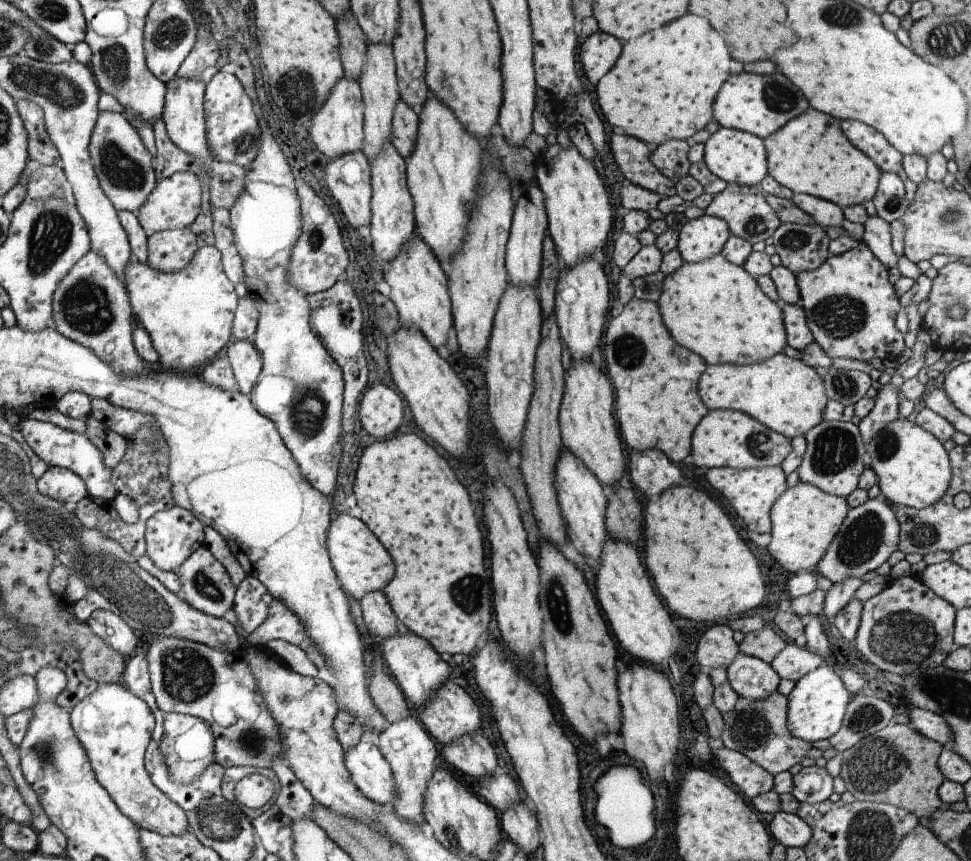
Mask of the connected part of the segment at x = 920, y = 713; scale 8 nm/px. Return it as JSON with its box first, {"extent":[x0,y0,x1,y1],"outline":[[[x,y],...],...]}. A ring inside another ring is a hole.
{"extent":[905,707,952,747],"outline":[[[914,707],[912,710],[905,710],[909,716],[908,726],[926,738],[939,742],[947,747],[952,744],[951,730],[947,722],[933,712]]]}

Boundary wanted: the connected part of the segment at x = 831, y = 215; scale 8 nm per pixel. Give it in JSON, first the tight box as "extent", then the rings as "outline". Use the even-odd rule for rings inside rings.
{"extent":[790,193,845,228],"outline":[[[793,193],[790,200],[822,228],[840,227],[845,218],[841,206],[812,195]]]}

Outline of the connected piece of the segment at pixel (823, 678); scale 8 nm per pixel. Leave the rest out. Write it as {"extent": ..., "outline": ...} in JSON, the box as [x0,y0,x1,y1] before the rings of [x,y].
{"extent":[787,664,853,744],"outline":[[[826,664],[799,678],[793,691],[787,696],[789,707],[787,721],[789,731],[799,739],[812,744],[816,740],[829,739],[842,726],[847,706],[853,696],[846,690],[838,673]]]}

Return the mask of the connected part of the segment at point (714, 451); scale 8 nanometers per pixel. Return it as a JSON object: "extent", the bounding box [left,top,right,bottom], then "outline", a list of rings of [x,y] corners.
{"extent":[691,409,792,467],"outline":[[[712,409],[694,429],[691,438],[692,467],[775,467],[792,450],[791,439],[771,431],[765,424],[734,409]]]}

